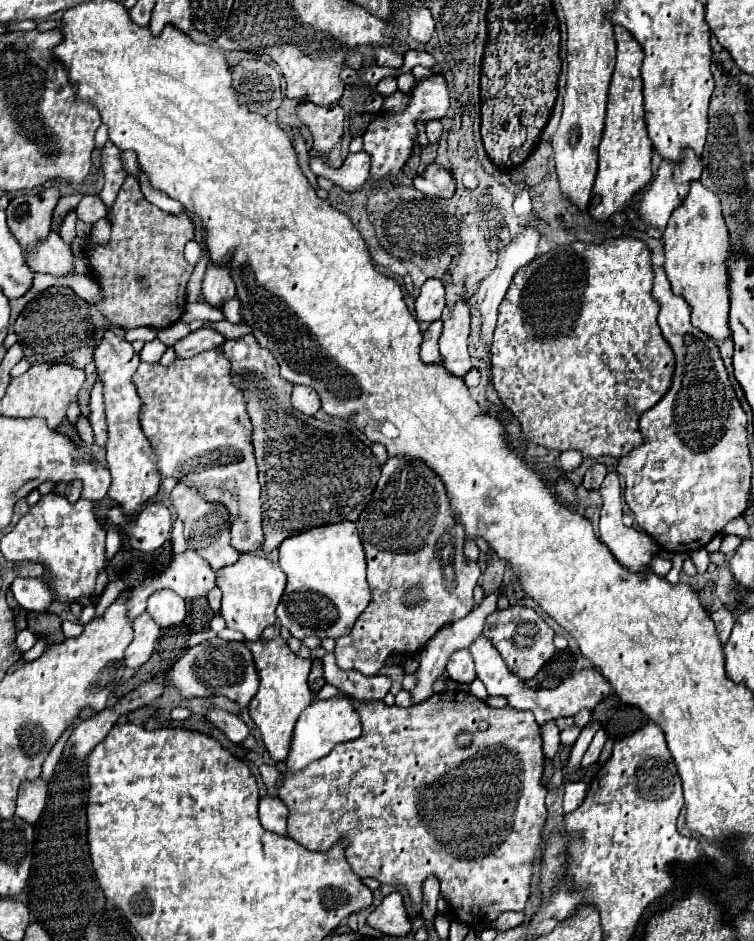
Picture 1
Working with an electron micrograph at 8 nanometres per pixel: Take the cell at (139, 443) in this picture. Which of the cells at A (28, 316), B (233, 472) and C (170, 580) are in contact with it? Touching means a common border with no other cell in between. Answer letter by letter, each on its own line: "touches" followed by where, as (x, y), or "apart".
A: touches (93, 353)
B: touches (140, 422)
C: apart

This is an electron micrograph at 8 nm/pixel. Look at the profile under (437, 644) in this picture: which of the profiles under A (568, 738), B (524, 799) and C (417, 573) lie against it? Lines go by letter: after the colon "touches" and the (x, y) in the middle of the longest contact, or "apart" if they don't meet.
A: apart
B: touches (424, 700)
C: touches (444, 626)

